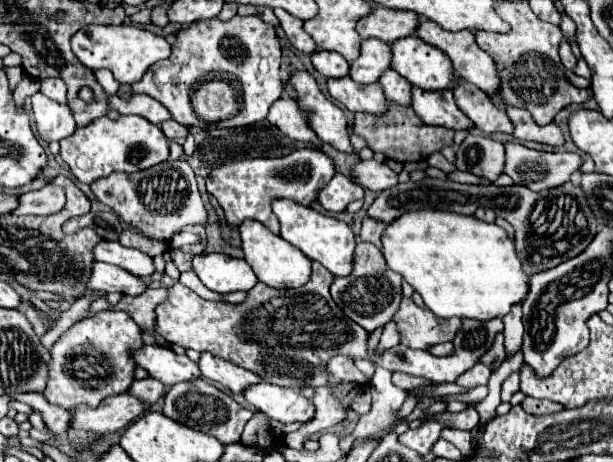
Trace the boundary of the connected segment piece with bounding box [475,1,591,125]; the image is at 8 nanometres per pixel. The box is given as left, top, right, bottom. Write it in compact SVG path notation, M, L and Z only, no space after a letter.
M497 1L495 11L503 21L511 25L511 31L505 35L475 31L477 45L497 61L497 71L501 73L501 93L491 97L495 105L523 107L539 125L545 125L553 123L555 115L563 107L583 105L591 97L589 89L579 89L565 81L565 69L559 59L559 41L563 35L557 25L541 21L531 11L527 1Z

